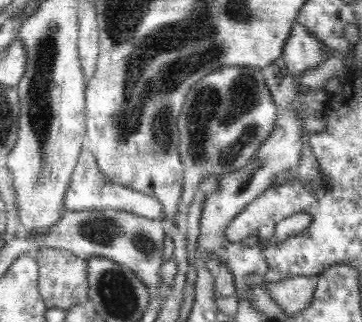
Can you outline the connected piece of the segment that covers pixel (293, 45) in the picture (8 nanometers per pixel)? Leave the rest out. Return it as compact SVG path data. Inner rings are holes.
M297 22L292 26L292 32L284 44L281 59L289 69L287 74L298 77L304 74L304 68L309 64L320 66L333 56L320 40L314 40L310 31ZM315 41L315 42L314 42Z

